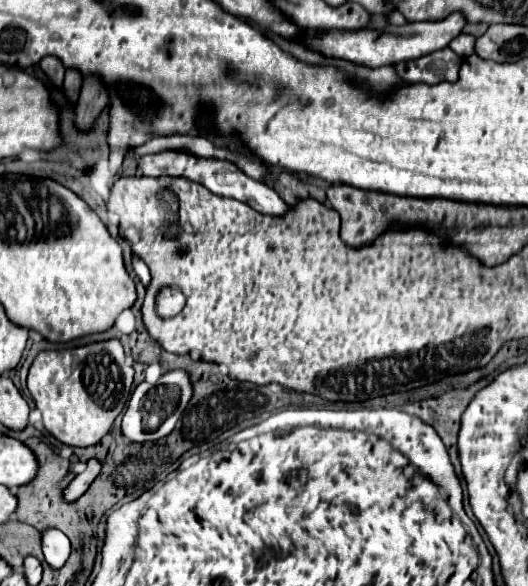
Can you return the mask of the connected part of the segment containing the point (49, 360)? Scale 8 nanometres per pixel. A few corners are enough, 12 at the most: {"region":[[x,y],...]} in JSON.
{"region":[[118,338],[42,350],[28,390],[44,428],[92,446],[130,400]]}

